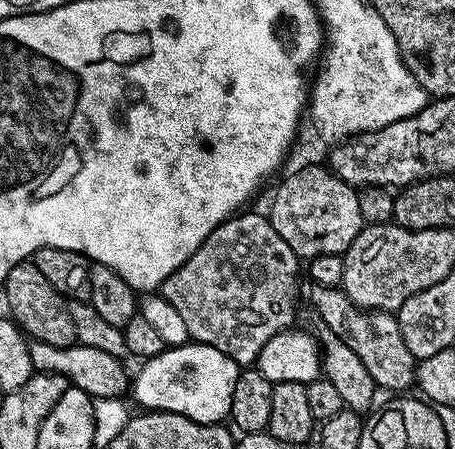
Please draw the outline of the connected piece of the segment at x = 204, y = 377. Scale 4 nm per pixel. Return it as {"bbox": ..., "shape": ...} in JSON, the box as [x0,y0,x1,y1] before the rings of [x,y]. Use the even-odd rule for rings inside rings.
{"bbox":[132,342,240,424],"shape":[[[187,342],[168,346],[141,367],[132,376],[132,393],[139,409],[175,412],[184,418],[192,418],[197,424],[221,424],[229,417],[240,365],[228,358],[228,354],[220,354],[220,350],[207,344]]]}

